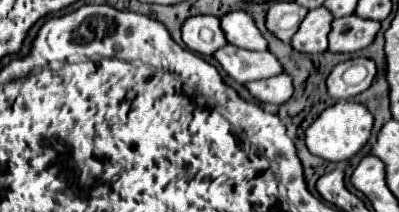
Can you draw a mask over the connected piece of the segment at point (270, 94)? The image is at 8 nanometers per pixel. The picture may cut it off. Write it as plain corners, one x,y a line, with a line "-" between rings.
279,74
265,80
253,80
253,82
247,82
245,88
255,100
269,102
269,104
283,104
293,94
291,78
287,78
287,74

